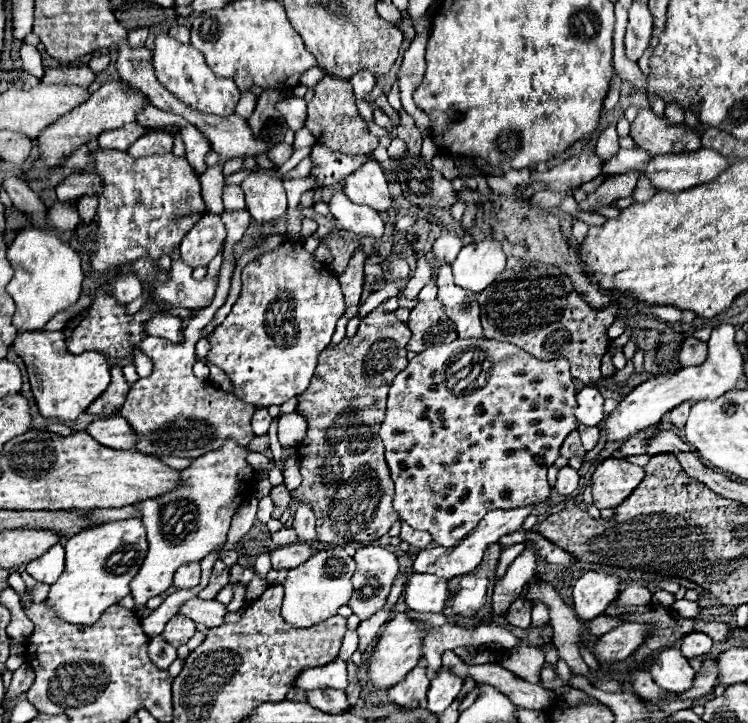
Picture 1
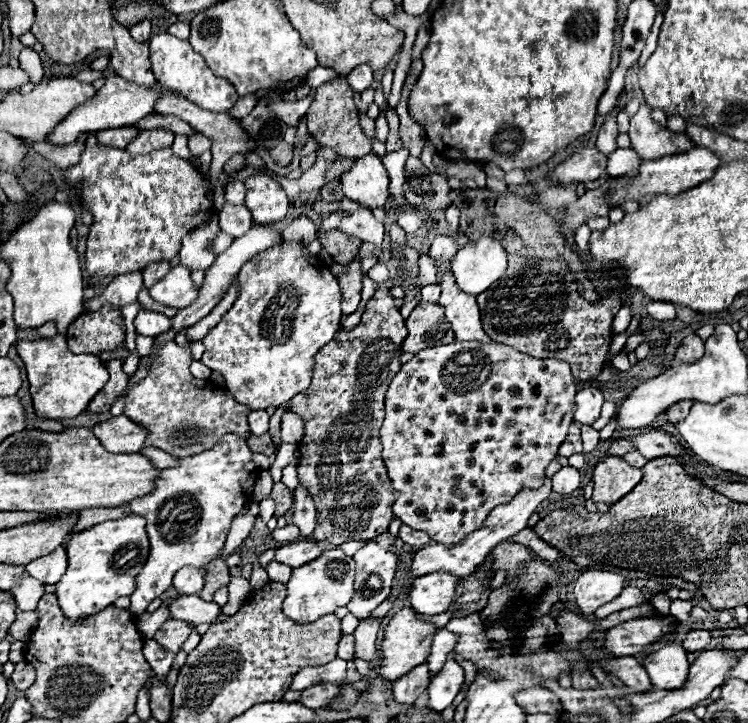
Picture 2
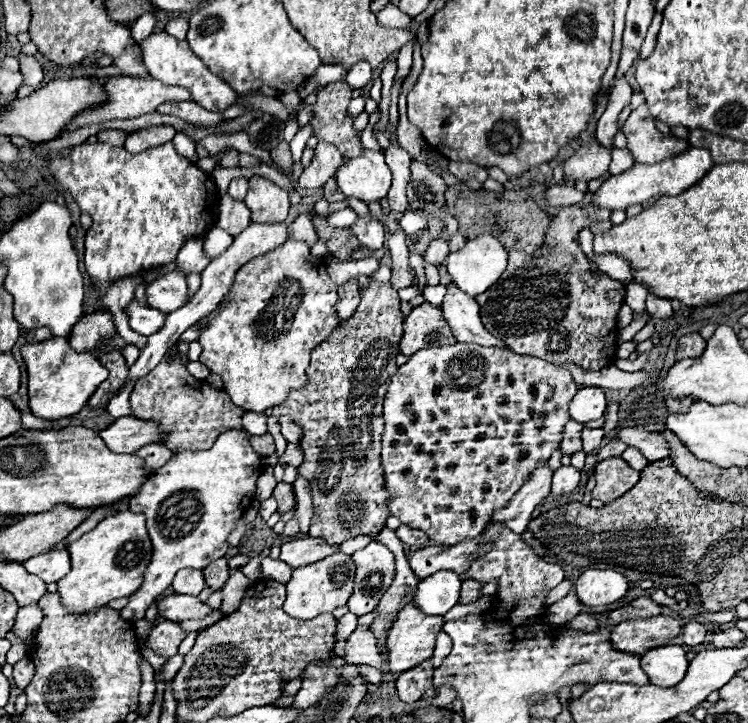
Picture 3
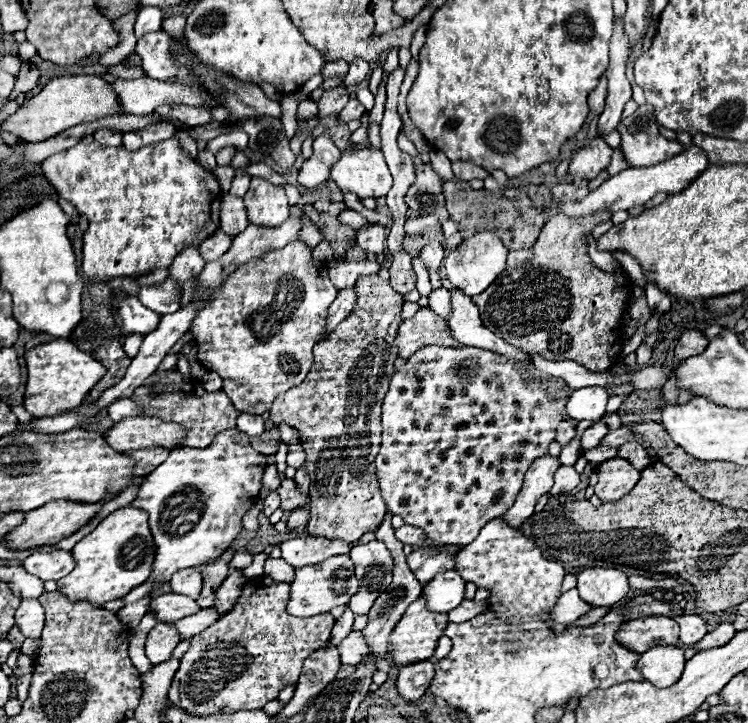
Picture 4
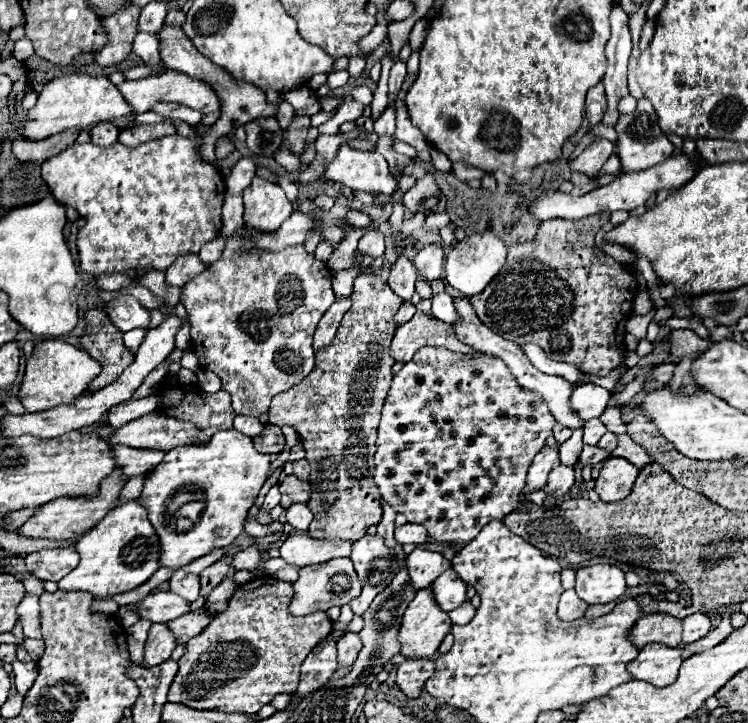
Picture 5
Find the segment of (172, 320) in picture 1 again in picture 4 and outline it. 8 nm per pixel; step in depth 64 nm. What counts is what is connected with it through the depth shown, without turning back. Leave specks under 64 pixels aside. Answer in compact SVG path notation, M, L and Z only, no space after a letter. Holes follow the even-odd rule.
M128 296L126 300L120 302L118 306L118 314L124 322L124 330L134 332L134 334L150 334L150 330L158 328L160 322L160 314L154 310L146 310L146 306L142 306L142 302L138 302L138 298Z

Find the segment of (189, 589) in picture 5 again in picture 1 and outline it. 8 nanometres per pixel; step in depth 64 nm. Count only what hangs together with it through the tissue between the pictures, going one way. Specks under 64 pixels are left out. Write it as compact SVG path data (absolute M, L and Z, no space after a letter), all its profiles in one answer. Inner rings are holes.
M190 562L186 566L180 566L180 570L174 574L174 586L178 590L188 590L194 588L200 582L200 564Z

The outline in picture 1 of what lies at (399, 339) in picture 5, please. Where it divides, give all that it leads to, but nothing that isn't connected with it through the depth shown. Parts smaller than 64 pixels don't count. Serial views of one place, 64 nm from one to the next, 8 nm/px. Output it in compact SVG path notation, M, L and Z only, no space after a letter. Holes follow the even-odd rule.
M418 302L416 308L410 312L408 328L412 330L412 338L406 346L410 352L422 352L430 346L446 344L458 338L454 324L446 318L442 302Z

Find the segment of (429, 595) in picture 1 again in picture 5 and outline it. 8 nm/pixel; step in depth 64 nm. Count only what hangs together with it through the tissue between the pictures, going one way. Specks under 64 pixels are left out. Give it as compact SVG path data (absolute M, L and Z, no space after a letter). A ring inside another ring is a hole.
M450 568L442 572L432 584L432 598L438 608L444 612L452 612L466 602L466 582L458 578L458 574Z

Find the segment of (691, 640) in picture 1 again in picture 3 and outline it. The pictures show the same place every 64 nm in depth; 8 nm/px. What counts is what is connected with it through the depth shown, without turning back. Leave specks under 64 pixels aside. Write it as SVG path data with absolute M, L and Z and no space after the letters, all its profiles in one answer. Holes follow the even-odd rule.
M682 617L680 619L683 625L681 639L686 646L700 646L706 642L708 632L700 622L696 622L696 620L685 621Z

